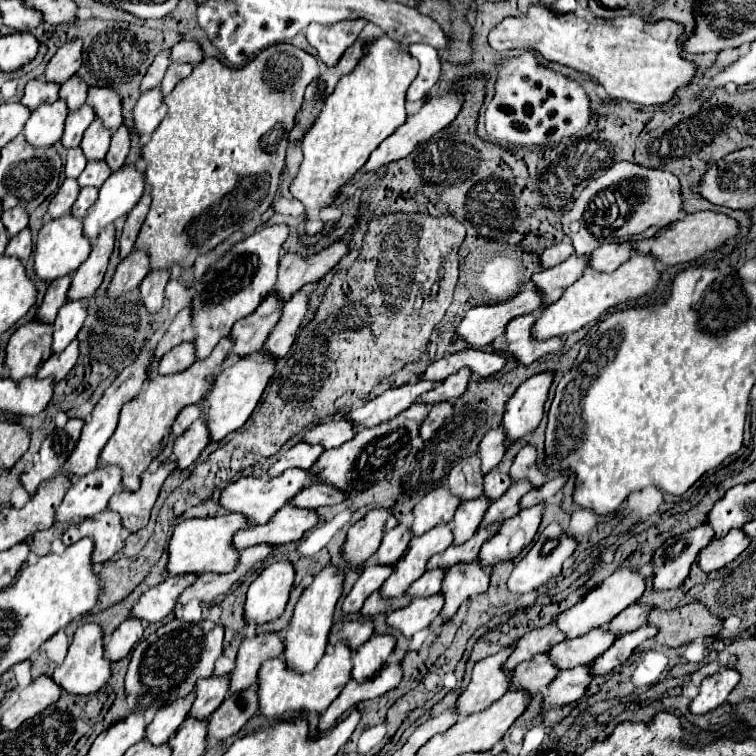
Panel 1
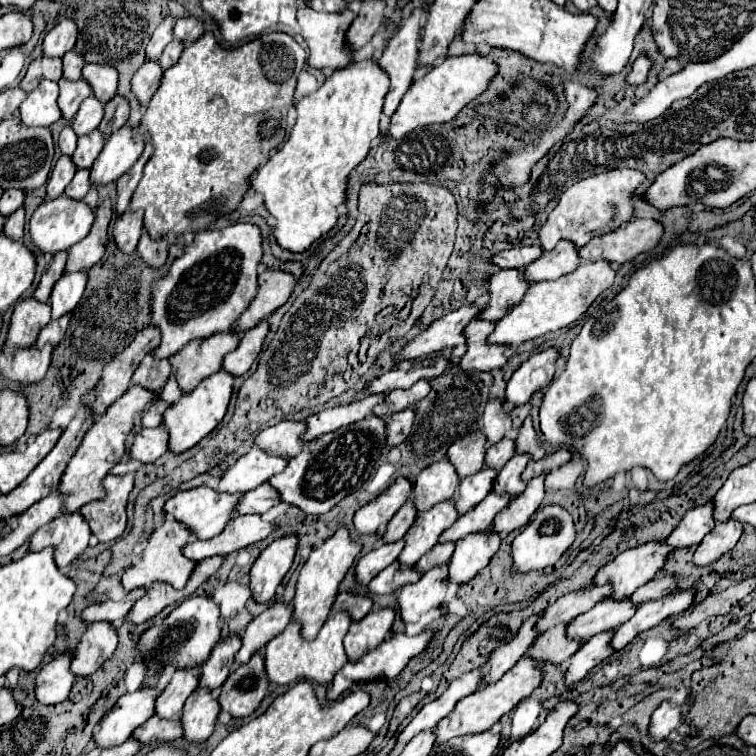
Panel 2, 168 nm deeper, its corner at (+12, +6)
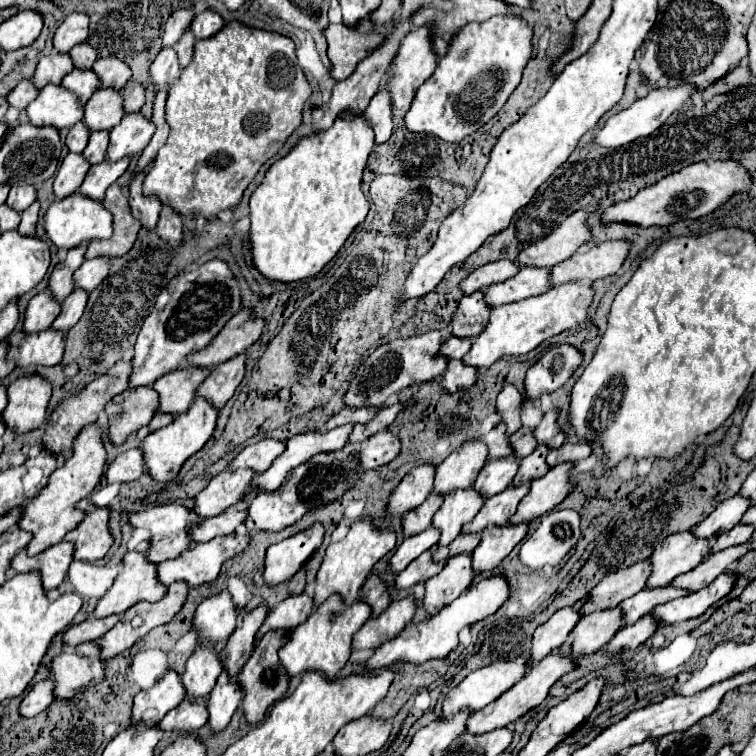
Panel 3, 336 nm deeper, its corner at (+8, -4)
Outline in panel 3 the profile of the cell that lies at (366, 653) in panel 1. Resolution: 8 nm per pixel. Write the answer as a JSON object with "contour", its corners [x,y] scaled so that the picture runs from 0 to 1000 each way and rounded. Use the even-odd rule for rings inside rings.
{"contour":[[[548,791],[519,796],[500,817],[489,817],[466,847],[466,860],[495,860],[503,852],[526,841],[548,815]]]}

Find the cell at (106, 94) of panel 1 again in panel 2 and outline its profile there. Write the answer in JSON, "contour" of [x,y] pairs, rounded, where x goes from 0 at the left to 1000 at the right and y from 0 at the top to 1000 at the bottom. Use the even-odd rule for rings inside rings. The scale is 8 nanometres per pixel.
{"contour":[[[114,85],[108,101],[122,111],[122,122],[135,138],[140,138],[143,130],[148,130],[148,124],[156,122],[156,98],[153,93],[148,93],[148,87]]]}

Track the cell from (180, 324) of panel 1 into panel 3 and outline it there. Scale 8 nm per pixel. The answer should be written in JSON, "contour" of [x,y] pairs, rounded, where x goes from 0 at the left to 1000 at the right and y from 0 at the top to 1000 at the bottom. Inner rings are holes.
{"contour":[[[169,476],[169,479],[153,479],[138,497],[122,503],[103,524],[79,532],[77,540],[71,542],[71,548],[69,548],[69,563],[61,569],[61,574],[58,574],[58,579],[56,579],[58,590],[61,590],[63,595],[74,598],[79,606],[82,606],[82,603],[90,603],[93,595],[95,595],[95,587],[98,587],[101,577],[106,574],[106,569],[108,569],[111,563],[116,563],[116,561],[124,561],[127,553],[130,553],[130,548],[138,542],[138,537],[140,537],[153,521],[159,521],[159,519],[164,519],[164,516],[169,513],[172,495],[175,495],[175,484],[177,484],[175,476]]]}

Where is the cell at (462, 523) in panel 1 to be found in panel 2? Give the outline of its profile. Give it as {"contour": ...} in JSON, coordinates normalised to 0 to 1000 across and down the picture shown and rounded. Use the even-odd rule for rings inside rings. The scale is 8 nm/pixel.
{"contour":[[[638,619],[635,624],[611,632],[608,646],[603,651],[603,672],[606,672],[606,680],[616,680],[635,661],[640,661],[646,656],[646,651],[653,643],[656,627],[659,627],[659,622],[653,622],[653,619]]]}

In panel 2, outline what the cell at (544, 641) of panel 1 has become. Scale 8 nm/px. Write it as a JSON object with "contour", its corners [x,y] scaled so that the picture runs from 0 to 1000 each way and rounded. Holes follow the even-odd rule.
{"contour":[[[802,770],[799,775],[783,772],[775,778],[767,778],[762,783],[751,783],[743,791],[738,791],[738,796],[733,796],[728,804],[722,804],[720,815],[712,820],[709,831],[714,836],[722,836],[725,831],[743,825],[743,823],[754,823],[762,815],[778,810],[788,796],[794,796],[796,791],[802,791],[804,786],[810,786],[810,772]]]}

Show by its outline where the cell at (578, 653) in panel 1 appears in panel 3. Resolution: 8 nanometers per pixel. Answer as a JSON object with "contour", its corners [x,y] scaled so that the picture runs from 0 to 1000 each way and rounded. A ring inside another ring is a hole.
{"contour":[[[878,775],[878,778],[865,778],[857,780],[852,778],[849,783],[844,783],[841,788],[820,796],[820,807],[823,807],[823,823],[825,828],[836,828],[839,823],[844,823],[849,815],[860,812],[868,802],[886,796],[897,788],[905,788],[905,780],[899,778],[889,778],[889,775]]]}

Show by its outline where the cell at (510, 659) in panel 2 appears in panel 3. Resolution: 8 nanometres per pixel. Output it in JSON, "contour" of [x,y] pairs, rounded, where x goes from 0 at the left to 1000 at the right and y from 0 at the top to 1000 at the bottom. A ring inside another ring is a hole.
{"contour":[[[767,794],[762,802],[751,802],[751,804],[741,804],[722,825],[712,828],[706,833],[704,841],[704,854],[701,854],[701,873],[704,878],[709,878],[714,870],[725,868],[733,857],[741,857],[751,839],[757,836],[757,831],[762,828],[762,820],[767,820],[767,799],[772,794]]]}

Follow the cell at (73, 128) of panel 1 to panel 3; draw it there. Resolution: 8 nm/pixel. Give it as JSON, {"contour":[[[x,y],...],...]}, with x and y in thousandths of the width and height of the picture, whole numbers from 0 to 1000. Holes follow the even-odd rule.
{"contour":[[[98,93],[82,106],[82,114],[87,119],[93,119],[106,132],[106,138],[111,140],[119,132],[119,127],[130,119],[130,106],[127,106],[127,98],[122,93],[116,93],[116,95]]]}

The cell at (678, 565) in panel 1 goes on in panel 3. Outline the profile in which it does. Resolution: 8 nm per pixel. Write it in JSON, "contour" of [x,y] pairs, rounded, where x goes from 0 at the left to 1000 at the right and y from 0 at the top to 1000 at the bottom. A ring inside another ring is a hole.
{"contour":[[[968,656],[963,661],[958,661],[955,667],[947,669],[947,675],[931,685],[926,693],[921,693],[915,698],[915,706],[921,712],[931,712],[937,717],[942,717],[947,709],[952,709],[955,704],[966,701],[968,696],[974,696],[979,690],[979,683],[992,672],[989,659],[981,656]]]}

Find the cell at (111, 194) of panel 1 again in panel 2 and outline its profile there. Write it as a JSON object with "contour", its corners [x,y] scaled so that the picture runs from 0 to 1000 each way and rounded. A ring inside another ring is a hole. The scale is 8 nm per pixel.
{"contour":[[[172,164],[161,167],[161,172],[148,175],[140,183],[138,196],[119,225],[124,249],[130,243],[143,243],[156,238],[180,214],[188,198],[190,198],[190,180]]]}

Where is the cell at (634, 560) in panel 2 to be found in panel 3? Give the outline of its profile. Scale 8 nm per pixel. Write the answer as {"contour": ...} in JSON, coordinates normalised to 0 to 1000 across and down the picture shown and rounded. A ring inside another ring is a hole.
{"contour":[[[913,704],[884,709],[865,725],[862,735],[857,738],[862,757],[854,767],[854,778],[884,775],[894,762],[921,751],[937,725],[937,714],[921,714]]]}

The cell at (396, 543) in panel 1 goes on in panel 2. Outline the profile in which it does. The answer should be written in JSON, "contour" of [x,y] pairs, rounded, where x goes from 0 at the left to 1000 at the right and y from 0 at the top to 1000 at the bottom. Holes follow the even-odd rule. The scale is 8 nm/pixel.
{"contour":[[[540,661],[526,677],[524,683],[516,688],[516,693],[511,696],[511,704],[508,704],[508,714],[511,717],[524,717],[529,714],[540,701],[542,696],[548,693],[550,688],[550,669],[545,669],[545,661]]]}

